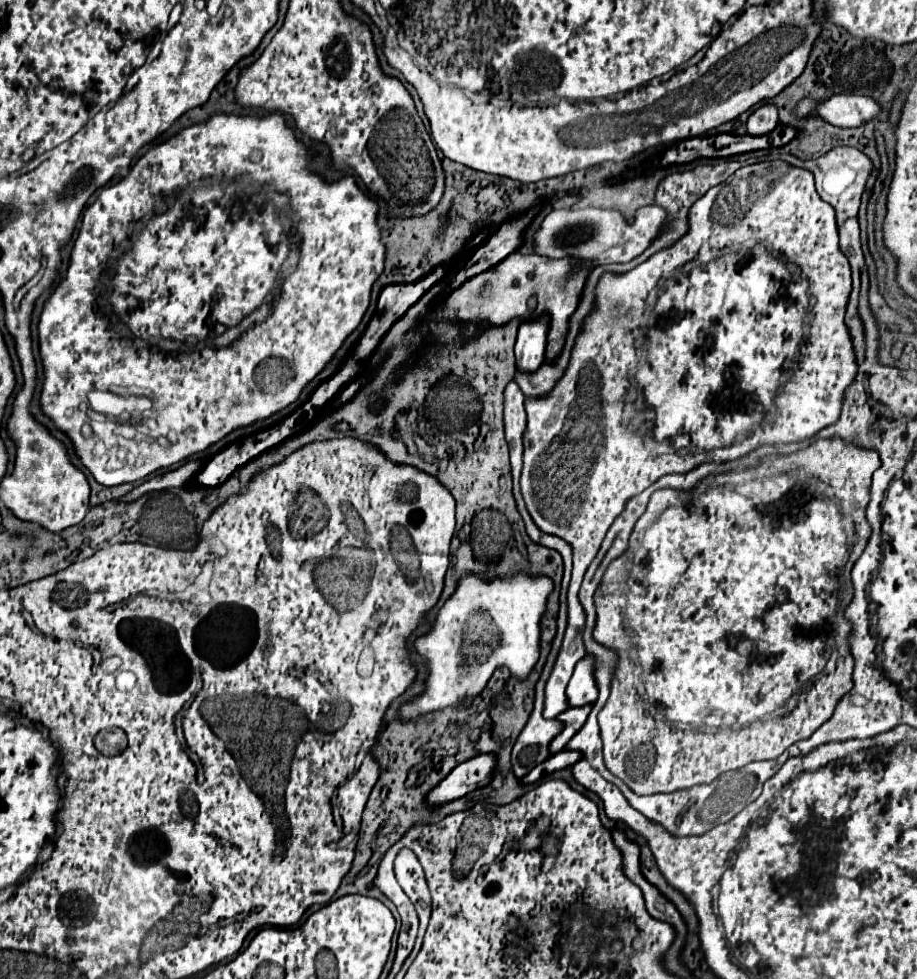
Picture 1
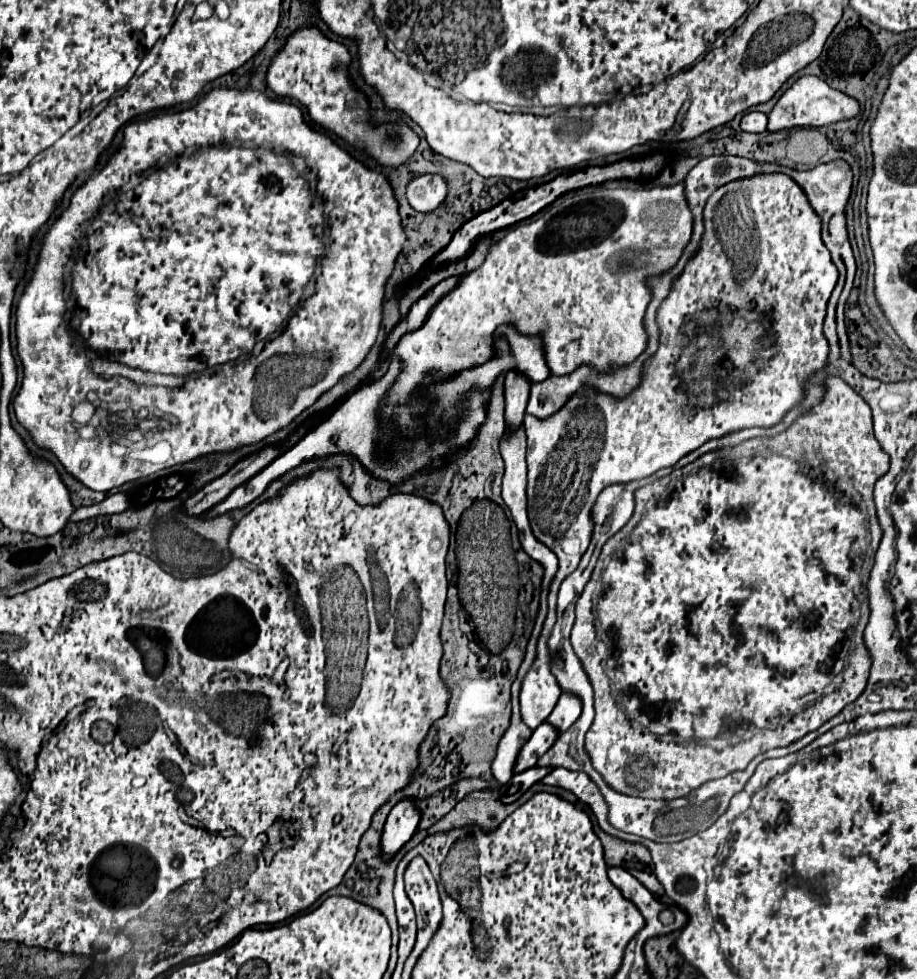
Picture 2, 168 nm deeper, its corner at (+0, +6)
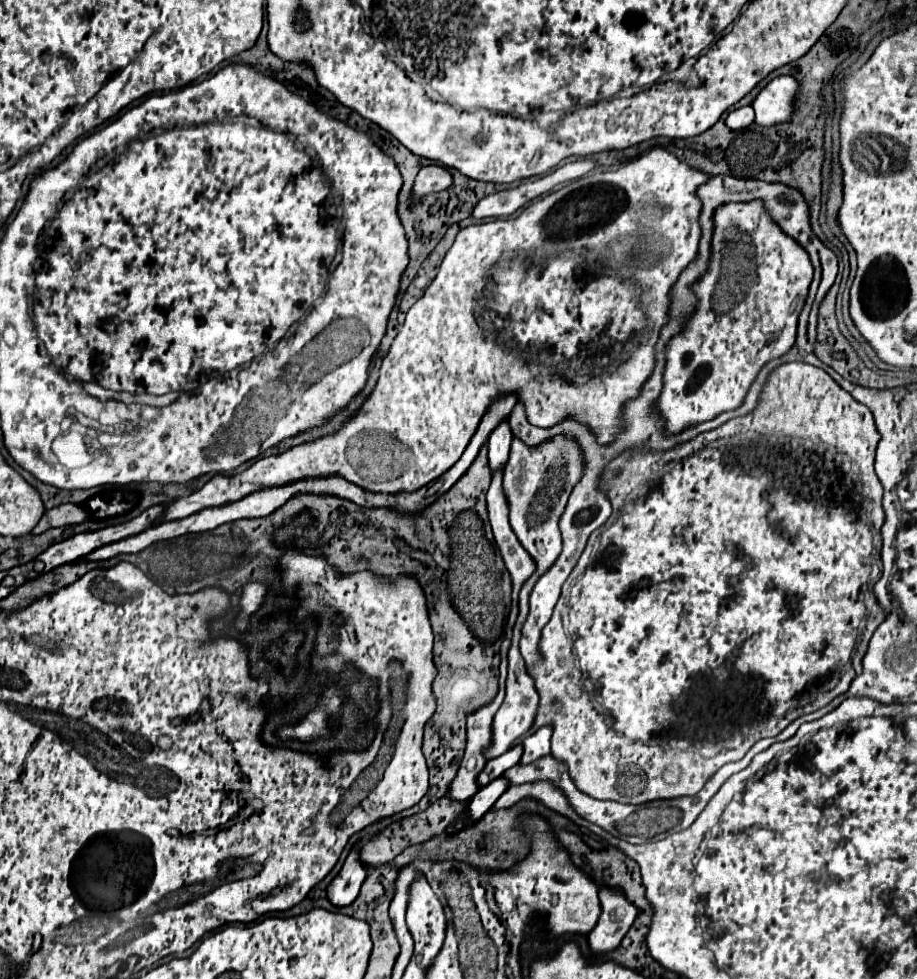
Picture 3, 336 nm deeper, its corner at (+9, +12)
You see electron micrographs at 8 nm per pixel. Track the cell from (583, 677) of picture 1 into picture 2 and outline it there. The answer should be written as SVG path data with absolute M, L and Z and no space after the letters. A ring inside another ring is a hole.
M563 691L559 701L557 701L557 705L555 705L555 709L553 709L553 713L551 713L549 723L555 725L563 733L563 731L567 731L579 719L581 707L583 707L581 699L575 693Z

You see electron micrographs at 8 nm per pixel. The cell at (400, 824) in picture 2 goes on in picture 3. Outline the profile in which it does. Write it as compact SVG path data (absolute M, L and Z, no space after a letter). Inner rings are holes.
M354 849L348 855L348 859L344 861L340 873L326 887L330 903L336 907L350 905L358 897L358 891L360 891L366 875L368 875L368 869L358 865L358 849Z

